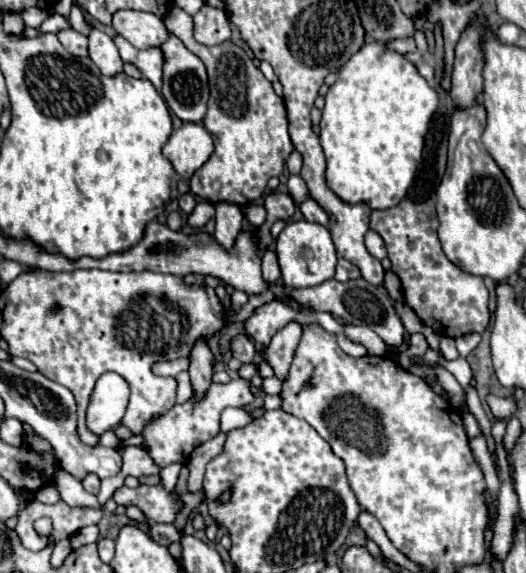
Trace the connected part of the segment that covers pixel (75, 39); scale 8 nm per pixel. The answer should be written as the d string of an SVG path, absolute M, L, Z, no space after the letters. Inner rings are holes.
M66 29L58 33L58 39L62 43L62 47L66 51L70 51L76 57L86 57L88 55L88 37L74 31L74 29Z

